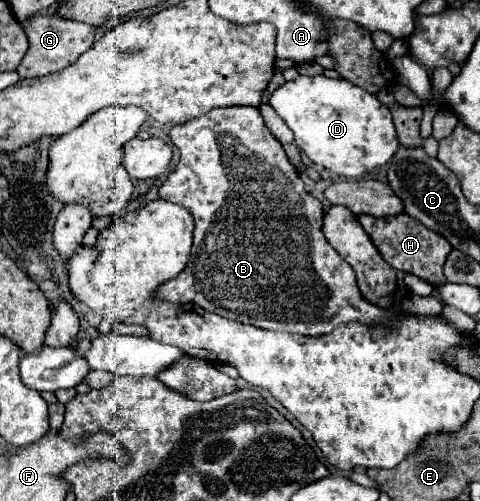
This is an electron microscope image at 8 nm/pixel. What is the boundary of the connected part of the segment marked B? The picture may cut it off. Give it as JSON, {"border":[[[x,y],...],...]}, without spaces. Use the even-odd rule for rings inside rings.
{"border":[[[225,107],[225,109],[215,109],[195,121],[183,123],[183,125],[175,125],[169,131],[171,141],[175,143],[175,147],[179,149],[181,157],[179,163],[175,167],[175,171],[167,177],[167,181],[163,183],[163,187],[159,189],[159,197],[167,199],[171,203],[179,203],[183,207],[187,207],[193,217],[195,217],[195,231],[193,231],[193,249],[191,249],[191,261],[187,263],[187,269],[167,281],[163,285],[163,289],[159,289],[159,297],[171,301],[171,303],[195,303],[199,307],[203,307],[205,311],[217,313],[225,319],[235,319],[239,323],[249,323],[255,325],[259,329],[267,329],[267,331],[287,331],[287,333],[299,333],[299,335],[311,335],[311,337],[321,337],[321,335],[329,335],[333,329],[337,329],[339,325],[357,321],[369,327],[387,327],[393,325],[393,321],[399,317],[399,311],[391,311],[391,309],[381,309],[377,305],[371,305],[359,291],[357,281],[355,281],[355,273],[351,269],[351,265],[327,243],[321,225],[323,225],[323,209],[321,203],[311,197],[305,191],[305,185],[299,177],[299,171],[289,163],[281,143],[271,135],[271,131],[267,129],[267,125],[263,123],[259,111],[255,107]]]}

